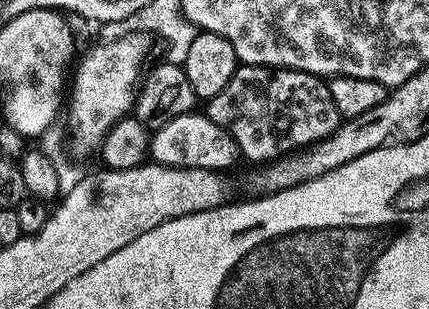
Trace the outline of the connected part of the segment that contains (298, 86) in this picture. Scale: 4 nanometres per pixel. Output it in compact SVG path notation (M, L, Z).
M258 64L237 67L224 89L207 101L206 115L223 128L235 129L240 135L238 143L241 149L248 151L249 148L252 152L261 152L262 155L268 156L264 158L275 157L279 152L295 152L307 148L310 144L316 144L331 136L342 122L338 106L334 106L334 98L330 98L330 90L321 77L312 76L309 72L295 72L292 68L265 68Z

